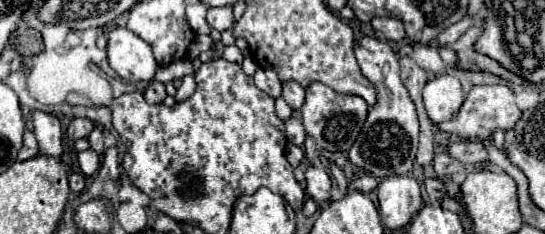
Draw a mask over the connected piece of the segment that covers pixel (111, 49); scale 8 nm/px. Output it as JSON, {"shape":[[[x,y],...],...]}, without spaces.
{"shape":[[[129,28],[109,30],[107,60],[111,68],[127,82],[139,82],[139,80],[149,82],[159,68],[157,62],[153,60],[149,44],[145,44]]]}

